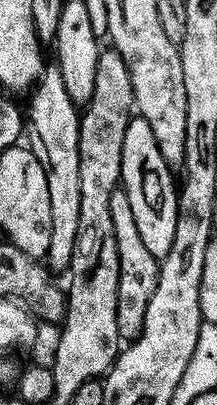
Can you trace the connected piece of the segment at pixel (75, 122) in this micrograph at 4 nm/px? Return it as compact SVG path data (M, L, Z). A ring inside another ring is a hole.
M55 66L44 67L43 74L39 77L37 83L34 85L30 96L31 105L28 106L27 112L25 108L25 136L28 136L28 138L31 139L31 141L29 141L29 147L31 152L37 158L37 162L41 162L41 170L45 170L45 183L49 185L49 222L51 223L51 229L49 230L49 250L47 251L47 255L45 257L45 264L52 273L66 273L71 267L73 246L77 242L77 221L81 215L81 166L79 165L79 118L81 112L77 105L75 105L74 102L69 98L69 90L65 90L65 82L61 82L61 74L59 73L58 67Z

